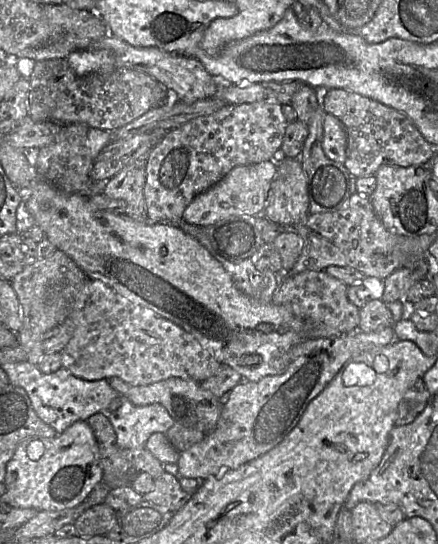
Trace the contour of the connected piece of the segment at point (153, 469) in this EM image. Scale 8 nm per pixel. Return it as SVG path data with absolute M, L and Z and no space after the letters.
M95 413L86 420L95 437L100 462L103 469L103 483L110 489L121 486L130 486L134 477L140 472L149 473L153 478L158 477L164 472L164 464L155 458L146 448L123 449L116 445L116 433L110 421L101 413Z

